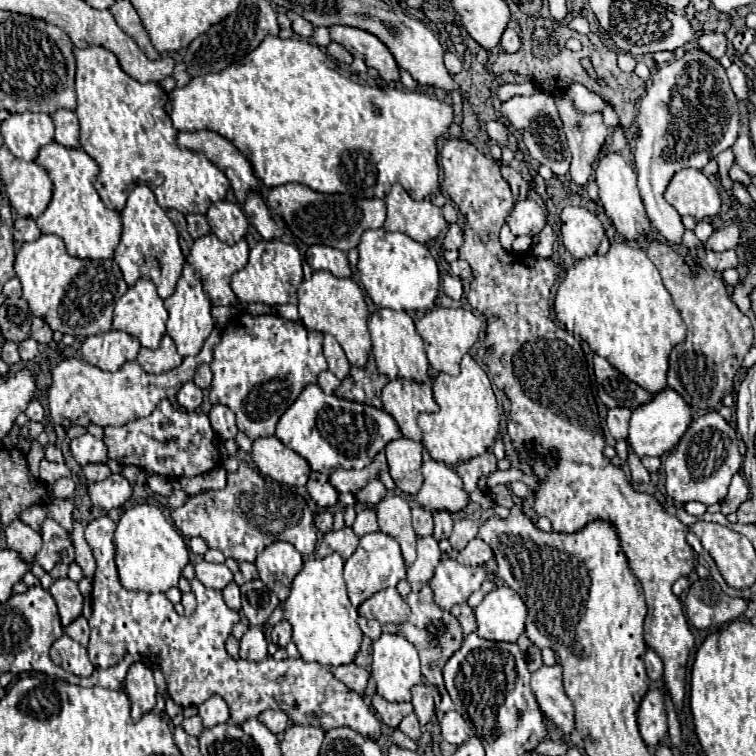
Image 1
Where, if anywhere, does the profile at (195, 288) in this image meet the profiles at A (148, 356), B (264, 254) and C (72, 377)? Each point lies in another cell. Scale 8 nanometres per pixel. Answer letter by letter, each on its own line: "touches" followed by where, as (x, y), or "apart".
A: touches (175, 345)
B: apart
C: touches (201, 346)

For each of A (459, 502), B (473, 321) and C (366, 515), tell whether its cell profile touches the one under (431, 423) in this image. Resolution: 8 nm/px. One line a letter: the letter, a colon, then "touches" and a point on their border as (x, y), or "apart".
A: touches (440, 462)
B: touches (450, 373)
C: apart

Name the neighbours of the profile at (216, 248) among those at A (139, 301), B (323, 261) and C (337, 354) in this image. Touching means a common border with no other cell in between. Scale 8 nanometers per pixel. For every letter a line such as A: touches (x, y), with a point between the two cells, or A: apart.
A: apart
B: apart
C: apart

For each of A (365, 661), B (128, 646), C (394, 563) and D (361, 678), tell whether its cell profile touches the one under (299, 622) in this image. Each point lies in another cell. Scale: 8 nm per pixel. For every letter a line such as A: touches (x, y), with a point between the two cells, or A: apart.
A: touches (358, 649)
B: touches (314, 661)
C: touches (346, 587)
D: touches (342, 665)

